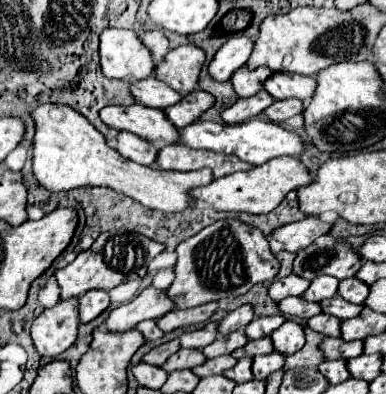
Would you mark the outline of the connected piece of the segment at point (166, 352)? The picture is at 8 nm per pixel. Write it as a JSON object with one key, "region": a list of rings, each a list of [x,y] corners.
{"region":[[[171,340],[171,342],[165,342],[165,344],[161,344],[161,346],[153,348],[151,352],[147,352],[141,360],[143,360],[145,364],[163,366],[163,364],[165,364],[165,360],[167,360],[171,354],[175,354],[177,350],[179,350],[179,340]]]}

